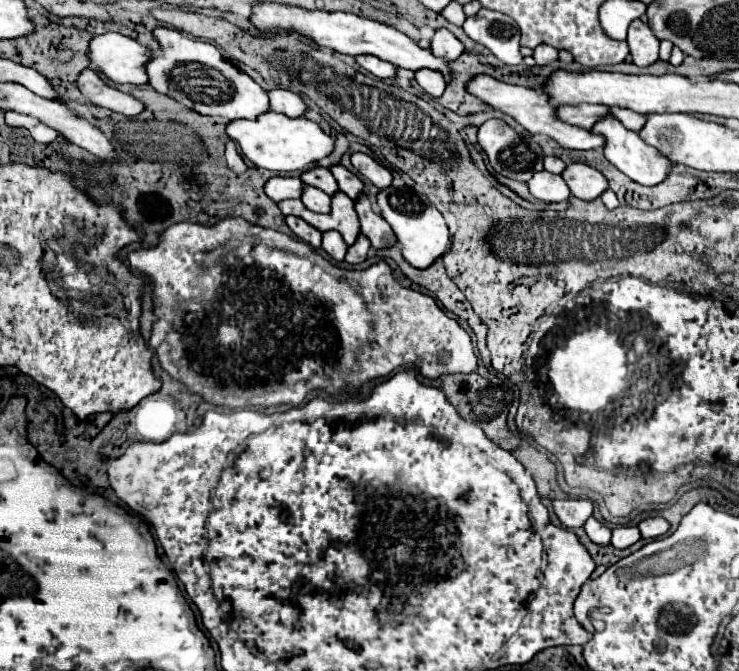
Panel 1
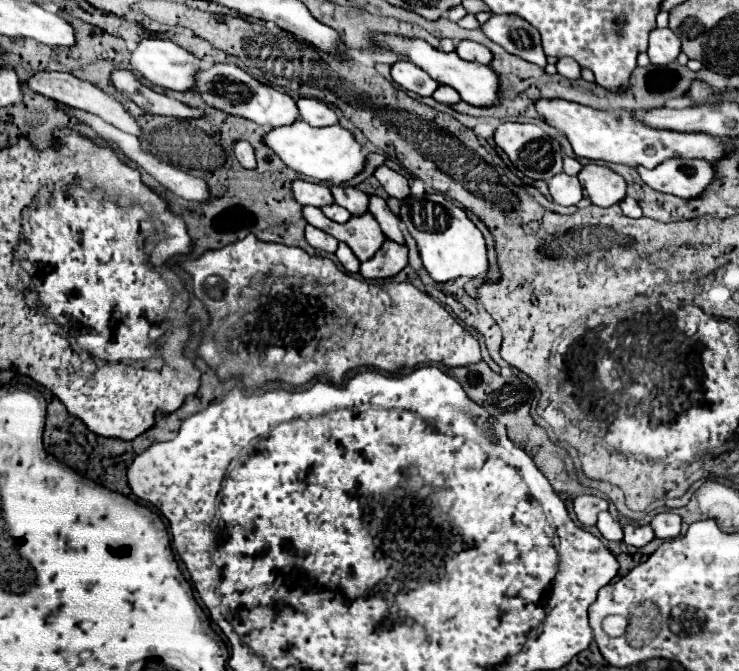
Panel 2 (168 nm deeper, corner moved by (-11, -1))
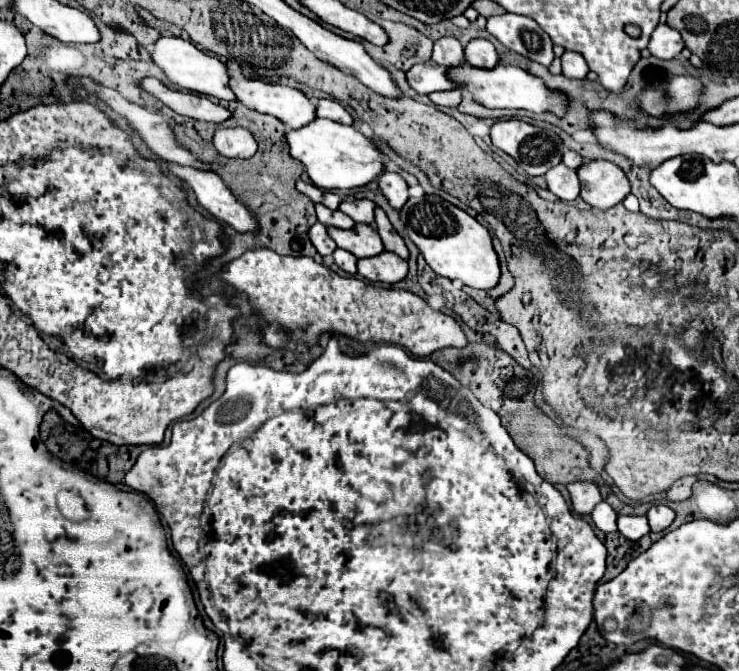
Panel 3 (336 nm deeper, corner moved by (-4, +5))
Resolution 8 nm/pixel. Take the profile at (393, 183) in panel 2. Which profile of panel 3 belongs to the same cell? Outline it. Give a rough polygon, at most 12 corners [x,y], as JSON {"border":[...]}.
{"border":[[393,172],[379,178],[379,190],[395,210],[409,200],[407,182]]}

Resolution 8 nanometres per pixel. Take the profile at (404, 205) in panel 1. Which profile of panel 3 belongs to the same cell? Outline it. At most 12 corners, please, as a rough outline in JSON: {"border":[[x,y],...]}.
{"border":[[431,194],[401,210],[407,236],[439,276],[491,290],[491,234]]}

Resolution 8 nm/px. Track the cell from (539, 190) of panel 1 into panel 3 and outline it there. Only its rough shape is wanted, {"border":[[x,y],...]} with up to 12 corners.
{"border":[[565,164],[553,166],[545,180],[565,202],[579,196],[577,172]]}

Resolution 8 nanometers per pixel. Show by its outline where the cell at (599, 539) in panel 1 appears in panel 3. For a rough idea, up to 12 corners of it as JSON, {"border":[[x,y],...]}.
{"border":[[605,500],[591,518],[601,532],[617,532],[617,512]]}

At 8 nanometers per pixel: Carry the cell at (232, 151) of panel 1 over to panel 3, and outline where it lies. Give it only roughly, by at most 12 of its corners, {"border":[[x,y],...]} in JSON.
{"border":[[217,128],[213,146],[227,158],[251,158],[247,128]]}

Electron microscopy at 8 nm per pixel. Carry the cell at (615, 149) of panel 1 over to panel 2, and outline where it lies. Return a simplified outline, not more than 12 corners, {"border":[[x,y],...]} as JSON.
{"border":[[670,158],[636,166],[650,188],[686,200],[714,178],[710,162]]}

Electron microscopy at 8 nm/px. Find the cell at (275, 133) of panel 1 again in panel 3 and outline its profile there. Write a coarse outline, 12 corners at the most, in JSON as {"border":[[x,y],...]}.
{"border":[[317,118],[287,134],[291,156],[323,190],[383,174],[353,126]]}

